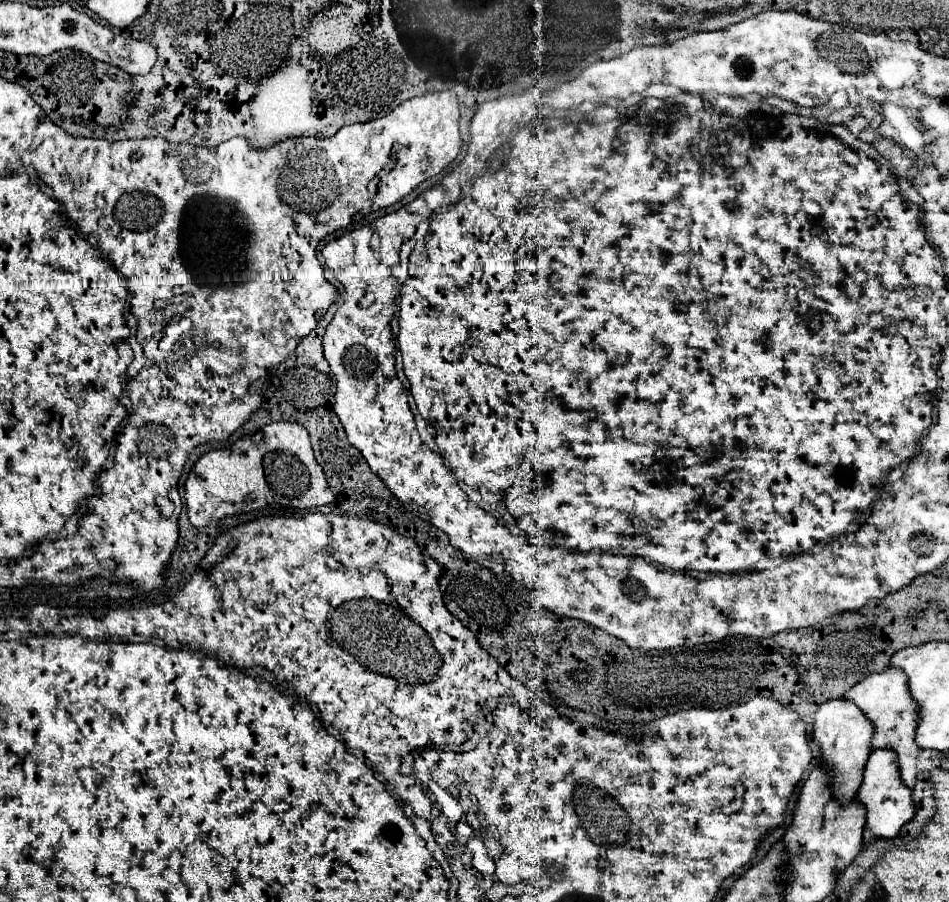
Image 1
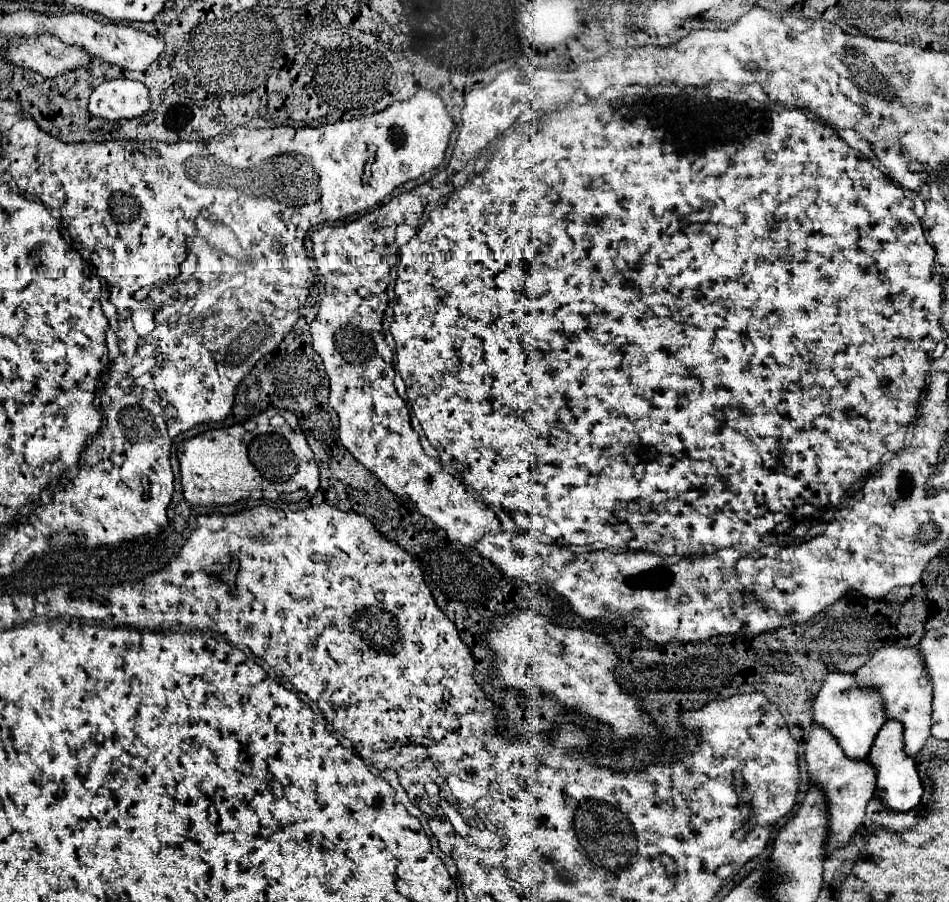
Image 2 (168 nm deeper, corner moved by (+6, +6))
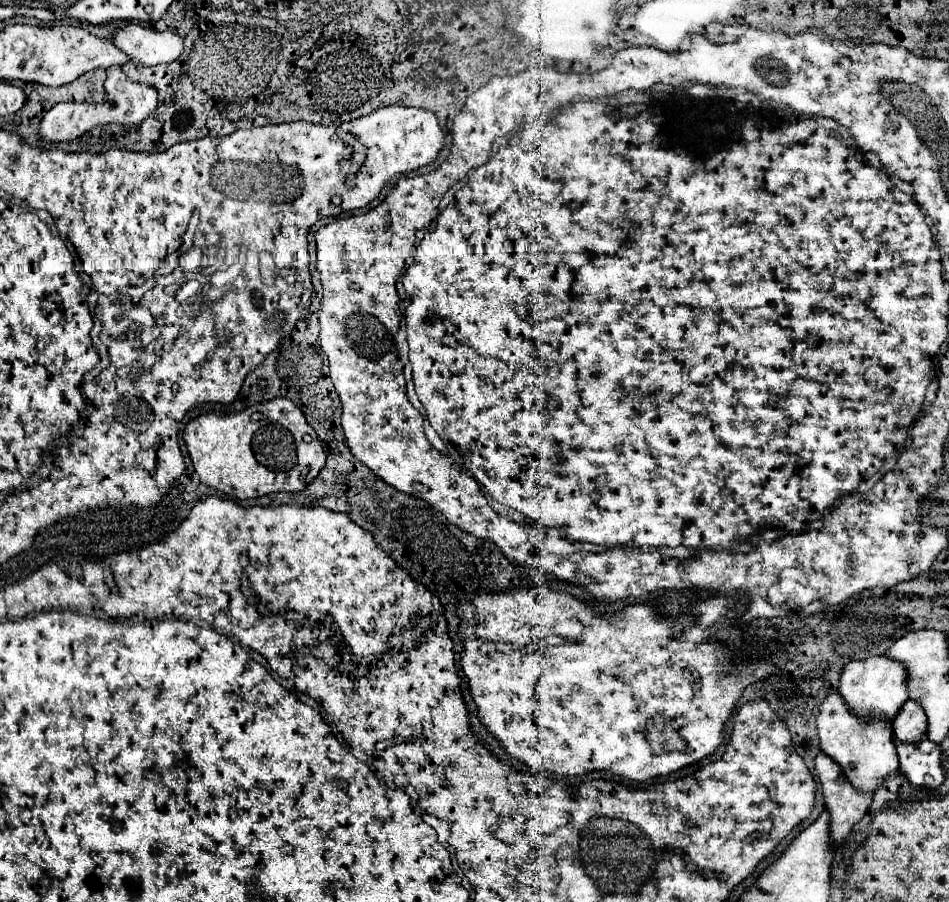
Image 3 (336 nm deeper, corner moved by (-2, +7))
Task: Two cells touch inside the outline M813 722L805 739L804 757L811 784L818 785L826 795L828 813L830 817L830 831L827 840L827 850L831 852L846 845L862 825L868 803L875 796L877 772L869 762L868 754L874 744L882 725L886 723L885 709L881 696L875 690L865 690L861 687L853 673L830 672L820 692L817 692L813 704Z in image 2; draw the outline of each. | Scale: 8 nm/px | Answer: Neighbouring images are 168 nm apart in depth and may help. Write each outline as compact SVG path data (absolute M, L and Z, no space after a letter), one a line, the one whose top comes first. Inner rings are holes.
M830 672L813 704L813 722L824 726L836 737L846 756L851 759L866 759L882 725L886 723L881 696L875 690L861 687L853 673Z
M811 722L805 745L804 757L809 781L823 789L823 794L826 795L830 817L827 850L831 852L846 845L862 825L866 807L875 796L877 772L867 758L851 759L846 756L832 732L815 722Z

